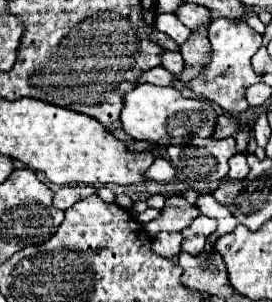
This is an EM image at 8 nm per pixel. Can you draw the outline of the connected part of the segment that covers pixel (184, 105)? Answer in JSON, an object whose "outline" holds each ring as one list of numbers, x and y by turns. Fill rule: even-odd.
{"outline":[[136,84,132,92,124,96,120,124,122,130,134,140,146,140,158,146,170,144,186,144,194,136,208,138,214,132,214,120,218,112,212,108,208,100,200,98,184,98,176,88,162,88,154,84]]}

